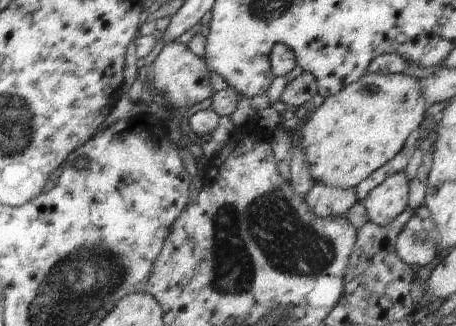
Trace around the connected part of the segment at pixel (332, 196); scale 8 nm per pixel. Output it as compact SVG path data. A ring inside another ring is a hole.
M313 184L303 199L310 212L320 218L344 217L344 214L357 201L354 188L330 188L330 186L322 186L322 184Z

